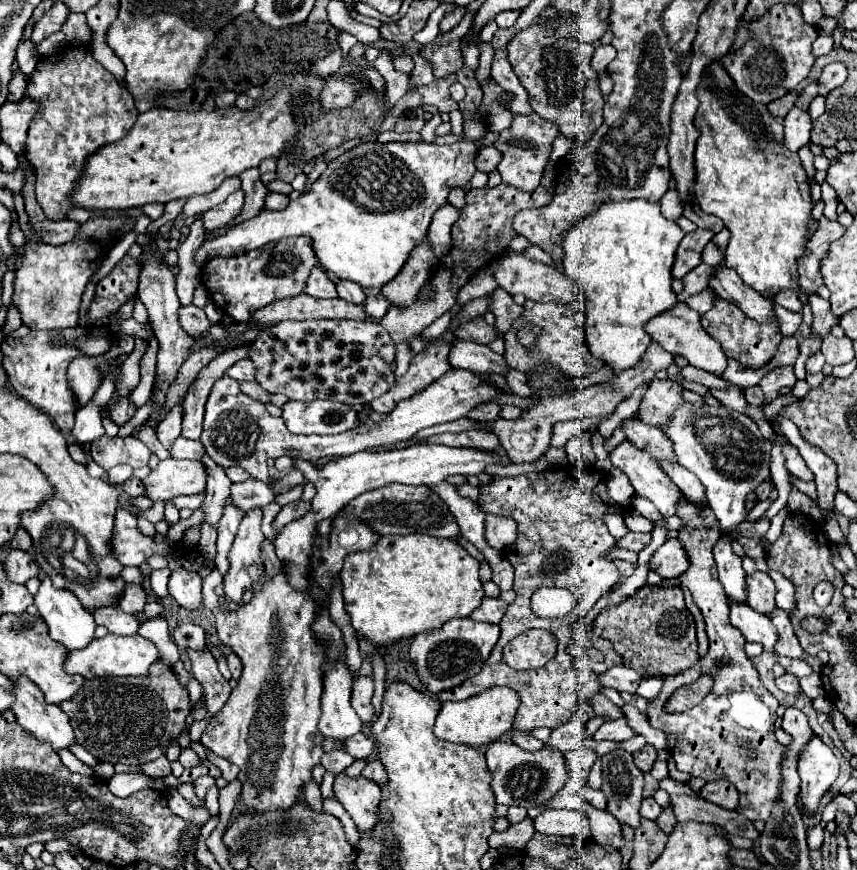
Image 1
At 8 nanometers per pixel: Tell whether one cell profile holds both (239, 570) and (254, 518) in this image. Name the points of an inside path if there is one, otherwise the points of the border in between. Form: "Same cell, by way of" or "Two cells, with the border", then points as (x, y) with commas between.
Same cell, by way of (237, 566), (247, 545)

